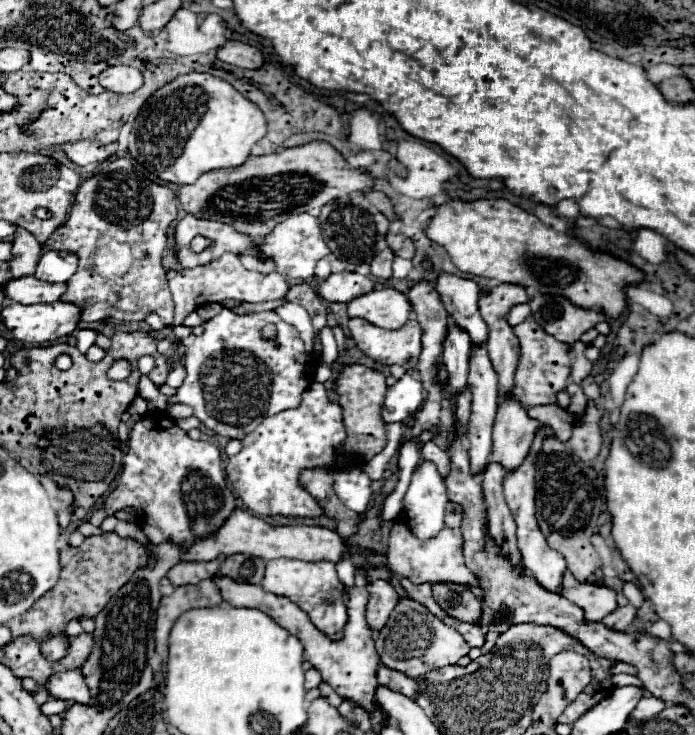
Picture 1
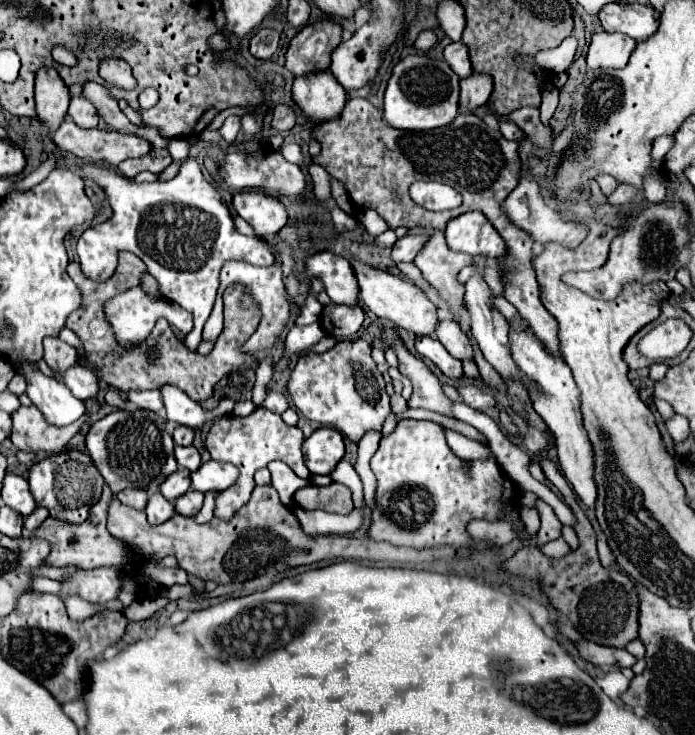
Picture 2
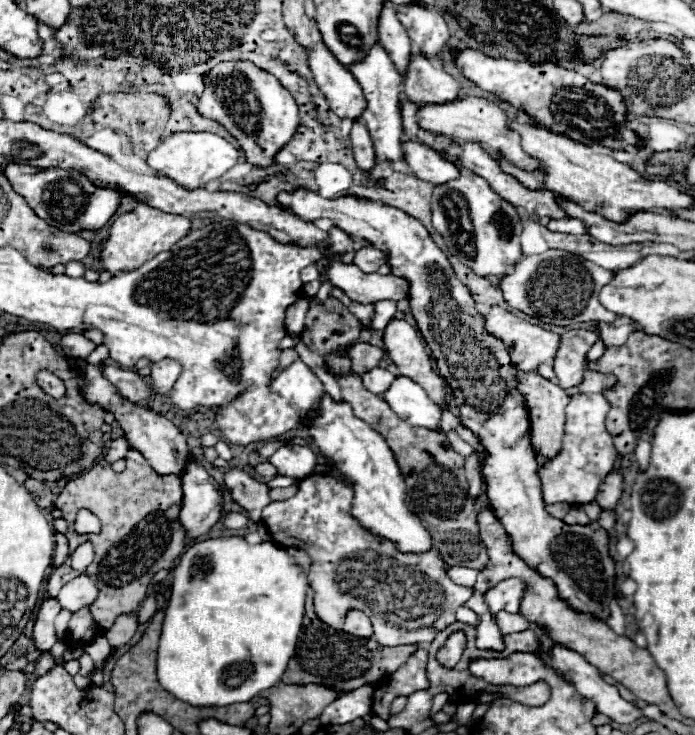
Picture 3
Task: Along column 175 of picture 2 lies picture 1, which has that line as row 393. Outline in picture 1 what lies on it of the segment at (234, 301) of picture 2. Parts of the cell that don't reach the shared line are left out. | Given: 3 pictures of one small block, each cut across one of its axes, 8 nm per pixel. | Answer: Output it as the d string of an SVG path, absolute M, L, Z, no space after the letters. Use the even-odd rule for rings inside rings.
M348 364L342 366L336 380L334 380L334 392L338 394L338 404L342 406L344 416L344 430L346 440L341 445L345 453L370 460L374 454L378 454L386 446L386 422L380 418L380 406L386 396L386 378L384 374L364 366L364 364Z

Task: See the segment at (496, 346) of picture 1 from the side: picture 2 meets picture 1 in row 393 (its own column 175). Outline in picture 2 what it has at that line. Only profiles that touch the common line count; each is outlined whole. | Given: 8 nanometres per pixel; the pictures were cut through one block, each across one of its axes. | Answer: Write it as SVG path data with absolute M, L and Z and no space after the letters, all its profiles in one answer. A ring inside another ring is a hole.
M188 490L184 496L174 500L174 508L182 516L196 516L200 512L200 508L202 508L202 500L204 500L202 492Z

